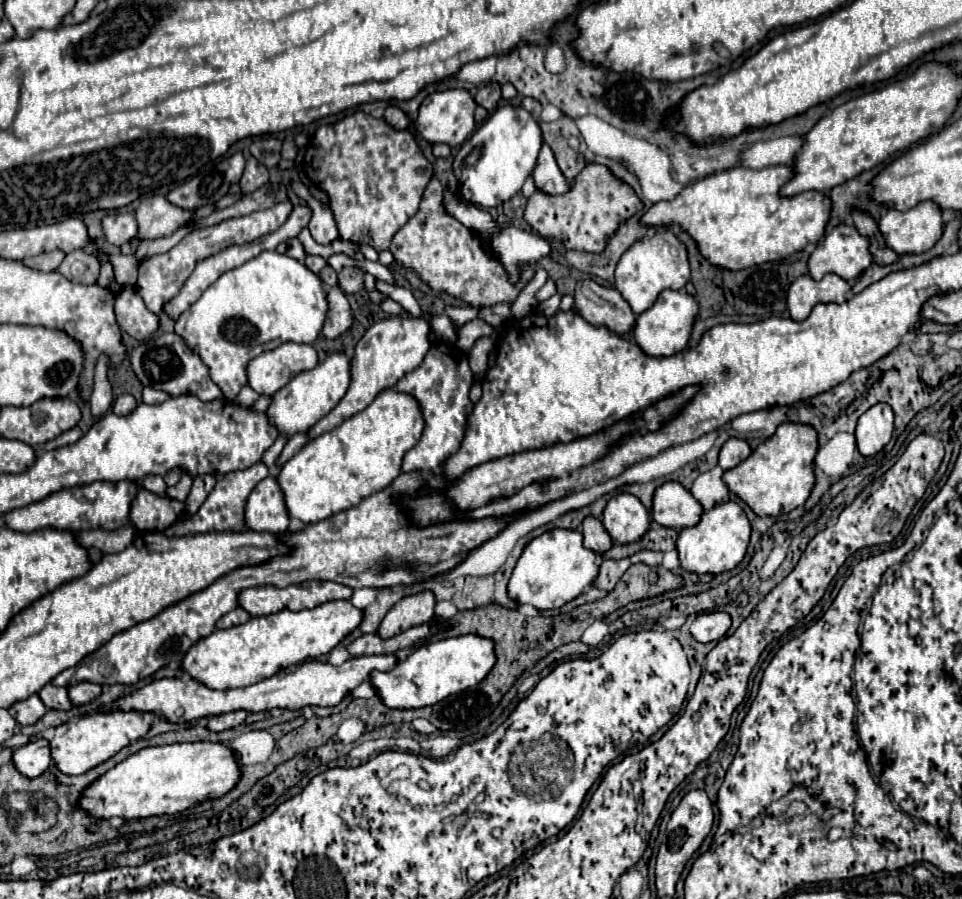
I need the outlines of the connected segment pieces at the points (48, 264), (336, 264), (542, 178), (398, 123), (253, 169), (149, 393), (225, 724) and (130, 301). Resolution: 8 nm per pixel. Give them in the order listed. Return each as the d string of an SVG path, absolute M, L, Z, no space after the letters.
M56 249L56 251L42 253L42 255L36 255L32 259L26 259L22 263L28 265L28 267L32 267L32 269L38 269L38 271L56 271L64 257L66 257L66 253L60 251L60 249Z
M340 253L340 255L330 255L326 261L328 261L328 265L330 265L334 271L340 271L340 269L346 267L346 265L358 265L358 261L346 257L344 253Z
M546 143L540 149L538 163L532 175L534 175L534 183L538 191L544 191L548 195L566 195L570 191L570 185L566 183L562 171L556 165L552 149Z
M388 107L386 113L384 113L384 119L386 119L392 127L396 127L398 131L408 129L408 119L406 119L406 115L404 115L398 107Z
M248 157L246 161L246 169L244 169L244 175L240 179L240 187L242 187L242 193L252 193L256 191L258 187L262 187L264 183L270 181L270 173L264 165L260 165L254 157Z
M144 387L144 391L142 391L142 401L148 405L156 405L156 403L162 403L166 399L168 399L168 395L164 391L156 391L152 387Z
M232 711L232 713L224 713L224 715L210 717L208 729L210 729L210 731L226 731L226 729L234 729L234 727L238 727L238 725L244 723L246 715L248 715L246 711Z
M126 287L116 295L114 313L120 329L138 341L148 339L158 329L158 315L146 309L144 301L132 287Z

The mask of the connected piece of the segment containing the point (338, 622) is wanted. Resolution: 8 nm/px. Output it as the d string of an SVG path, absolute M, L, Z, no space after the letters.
M348 599L328 601L298 613L284 609L274 615L252 617L244 625L214 631L186 653L182 669L210 689L246 687L272 677L284 667L330 653L356 627L360 627L360 611L356 611Z

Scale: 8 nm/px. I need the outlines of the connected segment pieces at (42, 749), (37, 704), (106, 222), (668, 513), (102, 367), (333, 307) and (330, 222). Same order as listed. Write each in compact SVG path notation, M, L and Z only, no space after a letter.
M44 737L34 743L26 743L20 749L14 749L12 755L14 767L28 779L40 777L50 765L50 745Z
M32 695L32 697L24 699L24 701L14 703L8 711L20 725L32 725L46 713L46 707L44 707L44 703L42 703L42 699L38 695Z
M108 213L104 219L102 219L102 229L104 229L104 237L108 243L112 245L122 245L122 243L128 243L130 239L136 237L136 219L134 215L130 213Z
M666 481L654 491L652 519L662 527L684 529L698 523L702 515L700 503L678 481Z
M102 355L96 363L96 373L94 373L94 391L90 395L90 407L92 407L92 415L100 417L102 413L106 413L112 407L112 389L110 383L106 379L106 371L108 371L108 355Z
M340 287L328 289L326 301L328 301L328 313L326 313L322 335L328 339L334 339L334 337L342 335L352 325L352 313L350 313L348 299L340 291Z
M290 181L290 189L296 193L296 197L306 205L310 207L312 211L312 219L310 219L310 233L312 237L320 243L320 245L328 245L332 241L336 241L340 237L338 233L338 227L336 227L336 219L332 215L332 209L326 207L320 199L312 197L308 187L302 185L302 183L296 183L296 181Z

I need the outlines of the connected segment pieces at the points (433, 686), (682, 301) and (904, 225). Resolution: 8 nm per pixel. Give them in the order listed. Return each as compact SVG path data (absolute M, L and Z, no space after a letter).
M476 635L448 637L416 647L406 659L396 663L392 671L372 671L370 683L386 707L420 709L434 705L448 695L478 685L488 675L494 663L494 643L490 639Z
M662 291L656 299L656 303L646 309L642 315L638 315L634 325L634 341L636 345L650 357L672 357L680 353L690 337L694 317L698 313L698 305L692 295L686 291Z
M924 201L908 211L888 209L878 221L880 233L898 255L928 251L942 235L942 211L936 203Z

